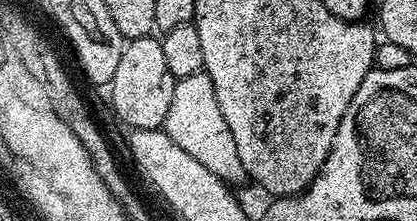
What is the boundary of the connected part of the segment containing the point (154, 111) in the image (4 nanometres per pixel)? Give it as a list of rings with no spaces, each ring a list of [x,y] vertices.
[[[149,35],[128,41],[122,51],[122,59],[118,59],[118,71],[114,71],[114,79],[110,83],[112,109],[129,125],[129,130],[159,129],[166,119],[166,111],[170,111],[170,99],[174,99],[177,80],[177,77],[170,75],[170,67],[166,67],[166,58],[162,55],[162,47],[155,36]]]

